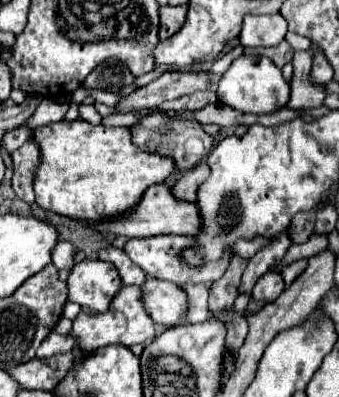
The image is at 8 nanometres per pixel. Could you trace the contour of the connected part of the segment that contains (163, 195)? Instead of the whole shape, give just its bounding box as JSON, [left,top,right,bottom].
[96,185,198,237]

